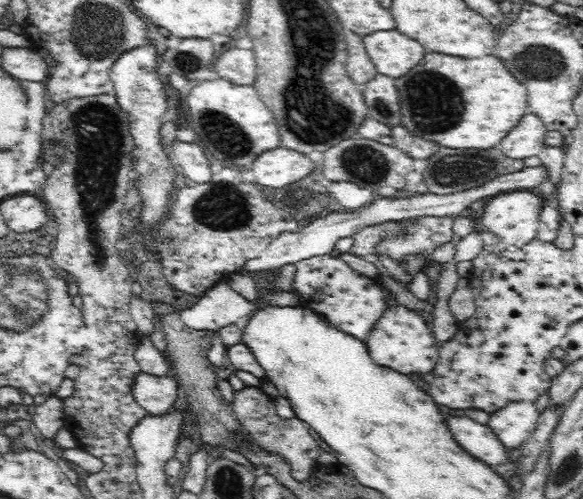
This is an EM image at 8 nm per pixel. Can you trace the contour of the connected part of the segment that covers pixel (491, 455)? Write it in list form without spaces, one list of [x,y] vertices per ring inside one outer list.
[[[446,415],[443,420],[459,448],[474,458],[491,465],[515,459],[514,455],[508,455],[508,448],[499,444],[498,437],[490,434],[488,426],[464,416]]]

